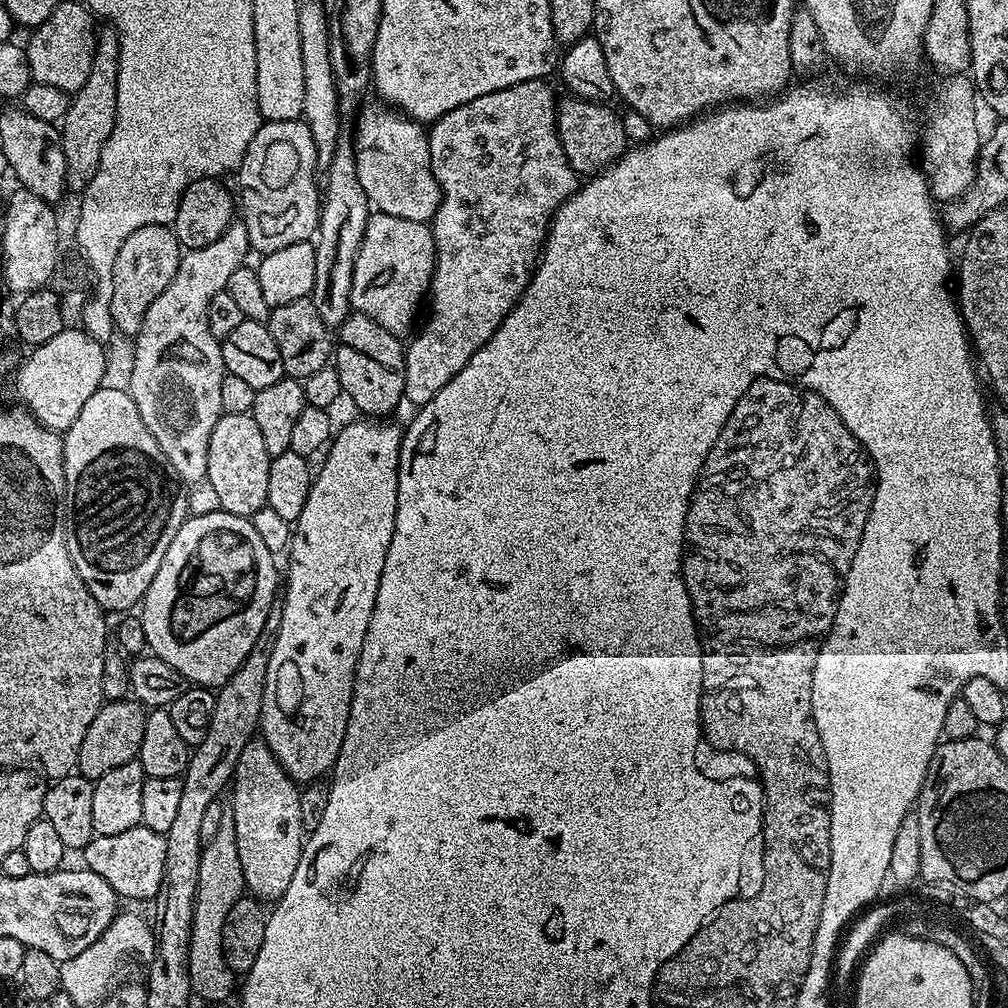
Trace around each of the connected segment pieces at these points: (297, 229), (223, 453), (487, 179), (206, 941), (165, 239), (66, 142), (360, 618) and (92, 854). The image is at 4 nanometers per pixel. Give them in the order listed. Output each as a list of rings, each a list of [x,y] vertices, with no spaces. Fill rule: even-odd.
[[[303,119],[287,120],[286,122],[278,122],[270,120],[261,123],[258,134],[254,134],[254,138],[250,142],[250,146],[246,146],[246,154],[242,158],[238,169],[238,177],[240,176],[240,196],[238,192],[238,208],[244,211],[242,223],[246,226],[246,234],[248,235],[248,247],[253,253],[263,254],[265,252],[273,252],[274,250],[282,250],[282,246],[294,246],[294,242],[302,242],[303,240],[312,240],[316,235],[316,228],[320,224],[320,202],[322,199],[321,189],[318,187],[318,169],[316,167],[316,151],[314,150],[314,138],[310,134],[307,124]]]
[[[224,412],[210,434],[210,450],[206,454],[206,479],[218,494],[218,502],[223,511],[235,516],[251,518],[258,510],[266,507],[268,495],[266,486],[270,483],[270,462],[258,422],[251,414],[230,414]]]
[[[547,79],[518,82],[514,86],[506,86],[506,90],[494,90],[494,94],[482,94],[482,98],[474,98],[474,102],[466,102],[447,112],[441,120],[431,125],[428,132],[432,173],[440,184],[441,197],[436,215],[430,221],[432,237],[436,242],[436,269],[432,275],[430,299],[426,304],[428,317],[425,318],[424,325],[422,320],[419,327],[415,329],[414,335],[407,341],[404,350],[404,369],[406,370],[404,400],[412,403],[413,406],[430,402],[430,398],[434,398],[434,394],[438,394],[438,390],[442,390],[442,386],[446,386],[446,382],[450,382],[450,378],[454,378],[454,374],[458,374],[458,370],[462,370],[462,366],[466,366],[470,358],[474,358],[476,351],[496,333],[498,326],[502,326],[502,322],[508,317],[510,310],[514,310],[514,306],[520,301],[526,286],[532,280],[532,273],[536,271],[536,265],[540,262],[544,241],[548,239],[548,225],[552,222],[552,215],[576,193],[578,173],[570,166],[560,145],[560,135],[556,133],[558,96],[552,93],[548,83]]]
[[[231,811],[222,814],[222,824],[218,834],[206,844],[200,856],[198,870],[198,890],[196,905],[192,919],[192,937],[188,951],[188,969],[192,979],[192,987],[204,1000],[224,1000],[231,997],[234,973],[226,966],[226,958],[222,954],[222,922],[226,922],[226,913],[230,906],[245,895],[242,862],[238,862],[238,842],[234,834],[234,818]]]
[[[167,224],[142,226],[142,230],[134,230],[134,234],[122,242],[122,250],[118,250],[118,258],[114,258],[114,298],[110,298],[110,314],[121,337],[135,338],[140,333],[141,318],[146,310],[150,310],[150,302],[154,302],[154,298],[158,298],[158,294],[170,286],[180,265],[181,255],[180,239]]]
[[[111,26],[101,27],[96,33],[96,56],[92,60],[92,69],[90,70],[90,78],[86,78],[86,82],[77,92],[71,97],[68,105],[68,113],[64,115],[62,123],[59,125],[60,129],[60,141],[62,142],[62,150],[66,154],[66,170],[68,171],[67,187],[76,191],[76,194],[83,193],[87,188],[90,178],[94,178],[94,174],[98,170],[98,162],[102,162],[102,146],[106,146],[106,138],[110,138],[110,130],[114,130],[116,125],[116,111],[118,110],[118,66],[117,60],[120,59],[120,37],[116,35],[116,29]]]
[[[359,418],[353,424],[348,424],[344,429],[337,431],[333,435],[330,443],[327,445],[326,451],[323,453],[324,465],[318,468],[318,471],[312,477],[312,485],[310,486],[310,494],[306,498],[306,506],[302,506],[302,514],[294,521],[294,531],[292,533],[292,542],[288,546],[286,559],[288,559],[288,585],[283,585],[282,588],[282,603],[279,605],[282,610],[282,622],[278,626],[278,634],[274,642],[274,650],[270,654],[270,670],[266,670],[266,690],[262,694],[262,714],[260,715],[260,726],[258,729],[259,735],[268,741],[268,748],[276,755],[276,761],[284,767],[284,771],[293,778],[299,778],[301,781],[307,782],[310,780],[319,780],[327,777],[332,769],[336,766],[336,759],[342,750],[342,738],[346,734],[346,726],[350,718],[350,702],[352,701],[352,683],[356,677],[356,664],[360,661],[360,651],[362,650],[362,642],[366,638],[366,630],[370,626],[370,614],[374,610],[374,602],[378,598],[378,582],[382,582],[382,566],[386,566],[386,550],[390,550],[390,538],[394,538],[394,518],[398,510],[398,462],[400,461],[400,437],[402,435],[401,425],[388,424],[392,422],[381,422],[379,419]]]
[[[143,826],[122,830],[122,834],[93,836],[82,849],[83,867],[98,874],[113,887],[120,898],[155,901],[162,886],[162,874],[166,866],[165,833],[155,832]]]

